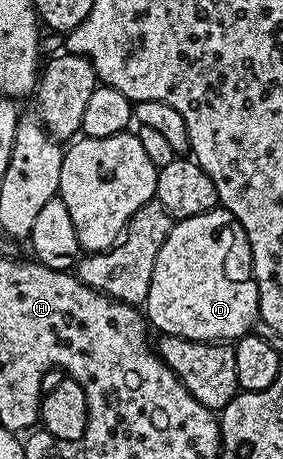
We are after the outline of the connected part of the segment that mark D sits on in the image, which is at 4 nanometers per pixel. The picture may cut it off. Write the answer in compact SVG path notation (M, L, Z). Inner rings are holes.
M220 206L212 208L207 214L195 214L195 218L187 218L186 220L178 220L173 225L171 234L167 234L167 242L163 242L163 246L159 250L159 258L155 258L155 274L151 274L151 290L147 290L147 298L143 305L144 315L147 317L148 323L154 329L158 328L158 333L166 336L178 336L184 340L208 340L210 342L236 342L242 336L246 336L251 329L258 323L259 313L259 290L257 283L253 279L253 255L251 254L251 246L247 234L243 230L240 222L233 215Z

